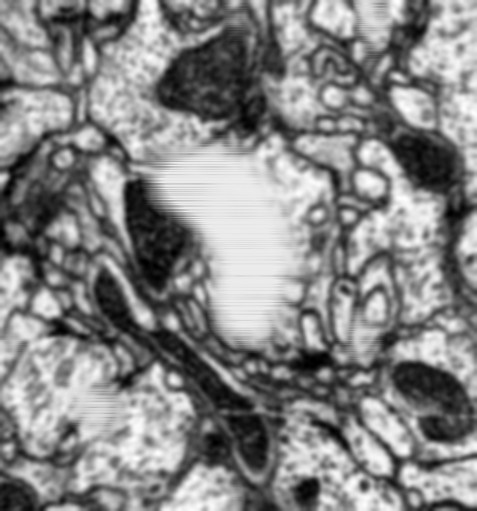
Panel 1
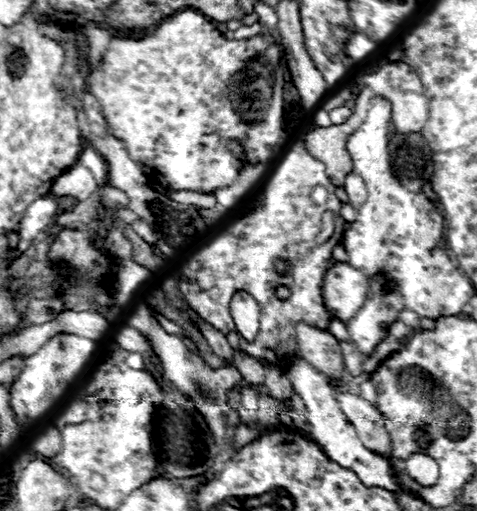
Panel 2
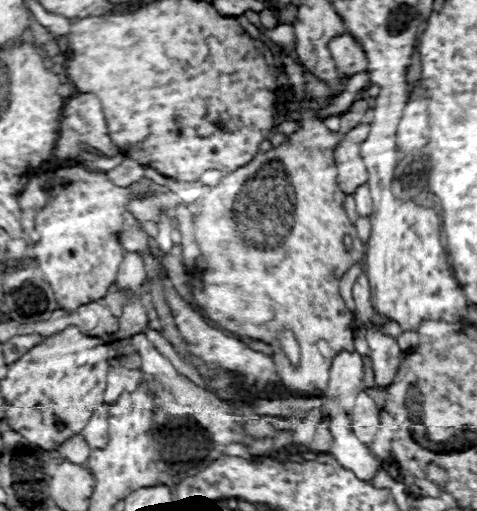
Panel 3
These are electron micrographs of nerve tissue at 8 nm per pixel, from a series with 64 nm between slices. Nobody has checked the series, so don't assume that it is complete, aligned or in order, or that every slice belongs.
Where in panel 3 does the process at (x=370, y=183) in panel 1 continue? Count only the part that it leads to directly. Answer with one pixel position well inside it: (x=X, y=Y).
(x=364, y=203)

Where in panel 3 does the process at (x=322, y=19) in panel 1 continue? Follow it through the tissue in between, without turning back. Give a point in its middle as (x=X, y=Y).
(x=350, y=58)

